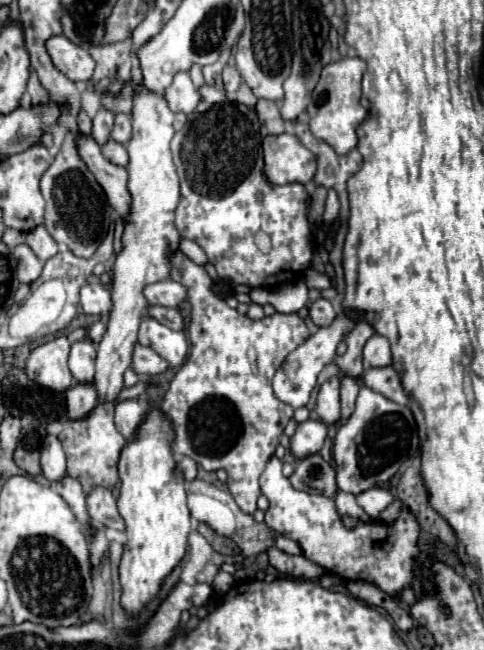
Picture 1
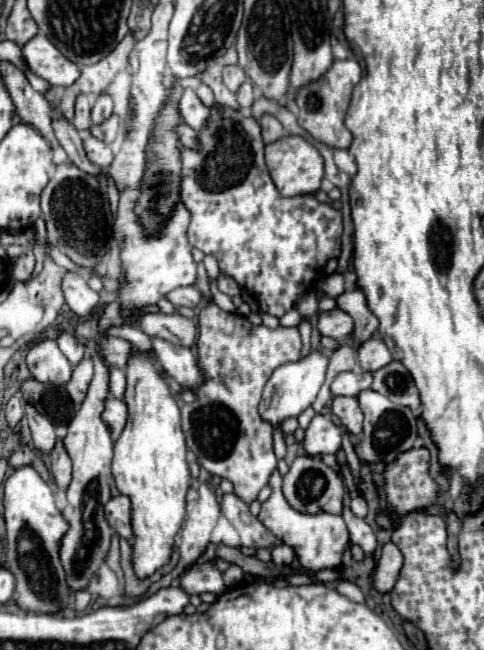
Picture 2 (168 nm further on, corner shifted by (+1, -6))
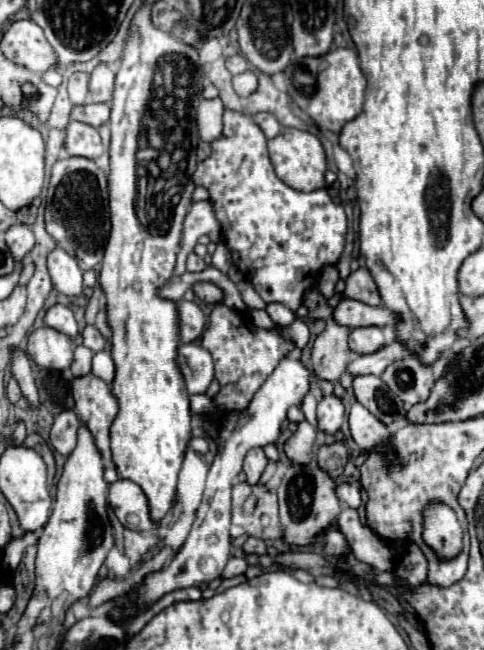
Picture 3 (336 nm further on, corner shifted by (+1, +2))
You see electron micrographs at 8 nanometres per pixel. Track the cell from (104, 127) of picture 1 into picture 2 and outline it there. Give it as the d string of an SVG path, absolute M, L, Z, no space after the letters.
M105 93L99 95L97 101L95 101L95 105L93 105L93 109L91 109L91 121L93 121L93 125L101 125L103 121L107 121L111 117L111 113L113 113L113 101L111 101L111 97L105 95Z

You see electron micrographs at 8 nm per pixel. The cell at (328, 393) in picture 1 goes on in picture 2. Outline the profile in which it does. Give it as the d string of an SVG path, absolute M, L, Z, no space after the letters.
M343 373L337 375L335 381L331 383L331 393L333 395L349 395L349 397L357 397L363 389L369 389L373 383L373 375L371 373Z

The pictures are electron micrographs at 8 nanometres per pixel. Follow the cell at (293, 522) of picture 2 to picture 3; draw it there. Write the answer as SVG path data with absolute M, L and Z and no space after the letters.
M331 525L329 531L325 531L323 547L327 555L340 555L349 550L345 536L340 531L335 531L335 525Z

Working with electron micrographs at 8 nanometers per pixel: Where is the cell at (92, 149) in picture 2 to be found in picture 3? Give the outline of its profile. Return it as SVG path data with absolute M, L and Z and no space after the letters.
M71 121L65 131L65 149L69 155L97 159L103 155L103 143L99 131L87 123Z

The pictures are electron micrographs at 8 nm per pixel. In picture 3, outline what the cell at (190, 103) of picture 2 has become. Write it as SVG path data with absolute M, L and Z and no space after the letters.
M203 99L201 105L199 105L199 111L197 111L197 127L199 127L199 135L203 141L207 143L213 143L215 139L221 137L221 131L223 131L223 103L221 99Z

